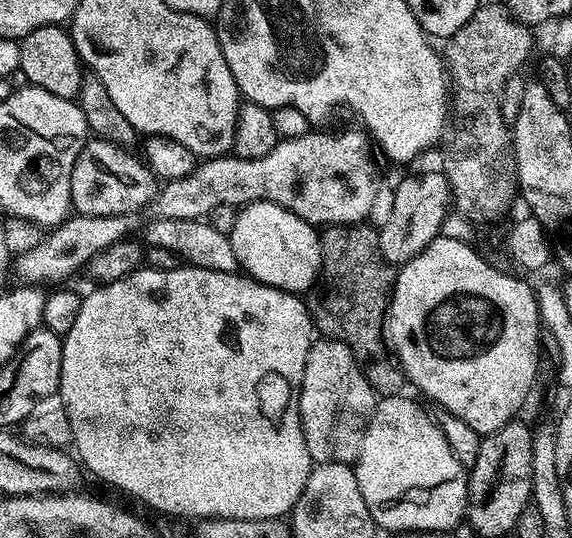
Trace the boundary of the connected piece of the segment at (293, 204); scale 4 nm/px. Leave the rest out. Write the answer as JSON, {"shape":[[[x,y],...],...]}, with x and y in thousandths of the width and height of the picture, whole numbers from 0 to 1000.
{"shape":[[[629,240],[610,242],[605,249],[526,249],[521,257],[493,255],[483,275],[467,290],[451,294],[416,294],[388,290],[346,299],[344,309],[327,327],[313,335],[288,338],[269,359],[257,385],[266,409],[364,407],[365,396],[383,379],[420,387],[441,375],[479,375],[537,409],[549,424],[638,413],[659,375],[659,331],[645,303],[649,264]]]}

